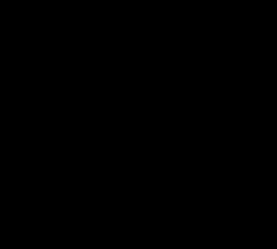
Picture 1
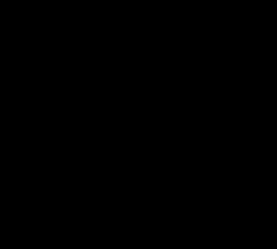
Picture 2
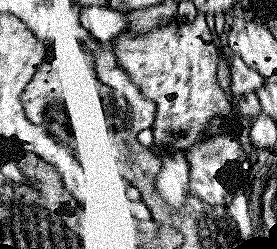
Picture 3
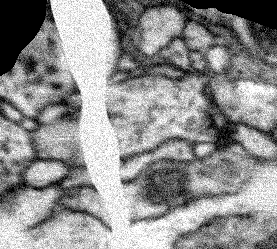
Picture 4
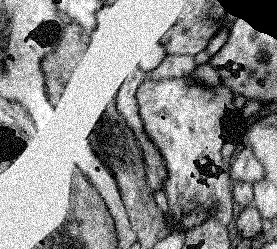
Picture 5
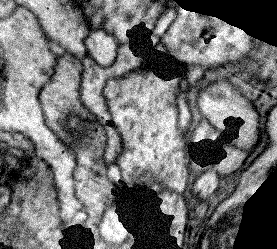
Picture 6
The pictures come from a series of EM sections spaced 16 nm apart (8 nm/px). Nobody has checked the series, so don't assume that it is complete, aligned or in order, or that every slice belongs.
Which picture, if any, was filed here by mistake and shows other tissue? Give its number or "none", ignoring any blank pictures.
none

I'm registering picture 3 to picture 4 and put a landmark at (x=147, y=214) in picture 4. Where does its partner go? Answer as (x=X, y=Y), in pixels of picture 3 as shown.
(x=27, y=110)

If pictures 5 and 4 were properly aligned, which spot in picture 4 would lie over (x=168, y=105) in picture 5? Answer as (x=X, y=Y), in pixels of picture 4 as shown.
(x=133, y=127)

